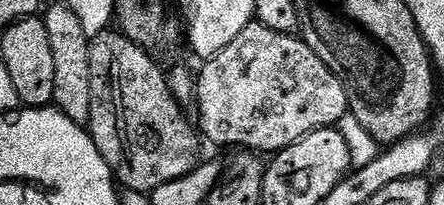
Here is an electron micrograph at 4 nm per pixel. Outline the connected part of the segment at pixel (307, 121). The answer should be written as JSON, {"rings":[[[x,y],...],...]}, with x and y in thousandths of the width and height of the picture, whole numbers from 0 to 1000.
{"rings":[[[583,112],[556,122],[516,224],[486,278],[462,293],[455,327],[459,341],[437,395],[437,512],[450,527],[446,629],[462,693],[541,707],[532,717],[619,756],[707,639],[764,615],[770,576],[788,551],[775,410],[716,288],[691,200],[653,161],[608,151]]]}

